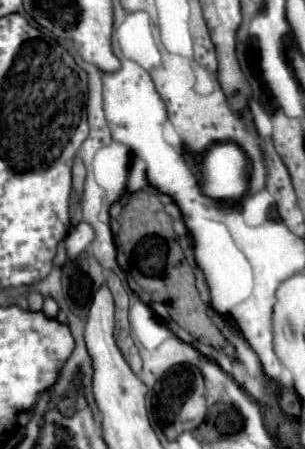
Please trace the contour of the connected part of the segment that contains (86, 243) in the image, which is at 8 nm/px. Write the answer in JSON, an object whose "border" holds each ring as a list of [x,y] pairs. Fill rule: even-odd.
{"border":[[[80,222],[76,228],[70,230],[68,238],[66,238],[66,252],[70,260],[76,260],[82,252],[86,252],[90,248],[94,240],[94,230],[92,226],[88,226],[86,222]]]}

